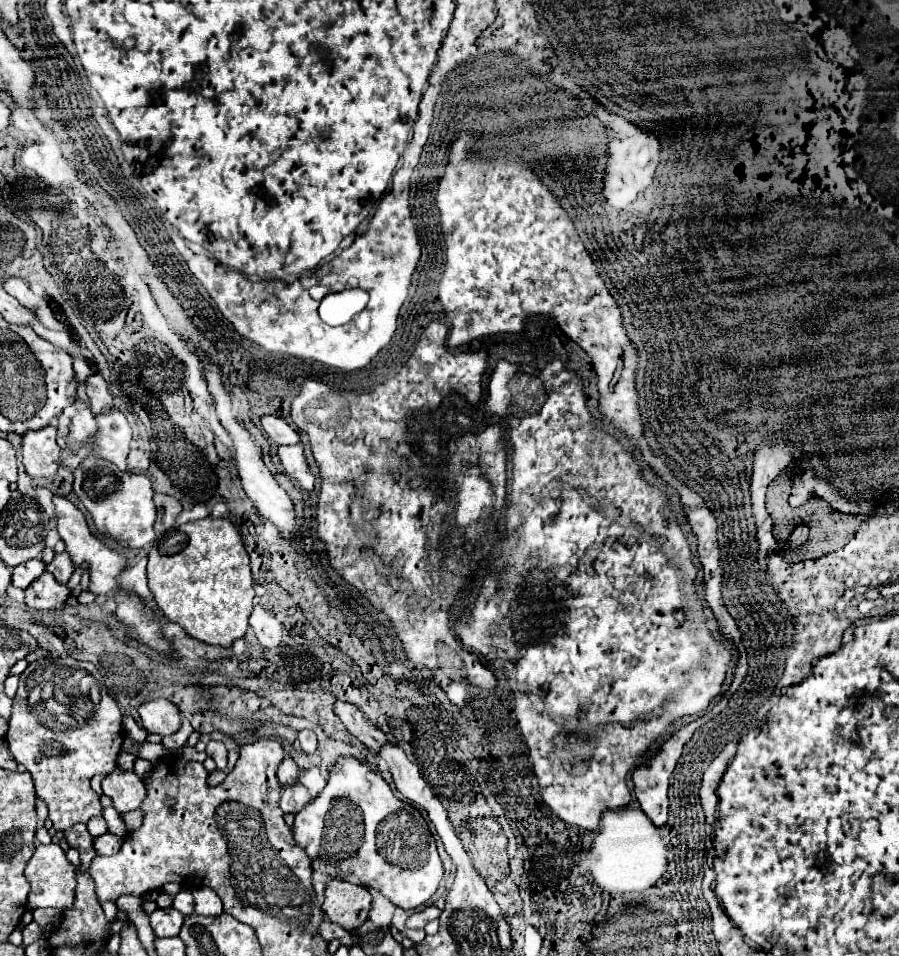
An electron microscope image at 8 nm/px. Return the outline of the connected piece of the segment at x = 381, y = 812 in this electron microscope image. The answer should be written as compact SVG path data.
M339 758L337 766L331 770L325 790L295 816L293 836L313 860L313 870L319 870L329 878L343 878L375 888L395 906L405 910L423 906L435 894L443 878L443 862L421 812L399 800L379 774L371 772L355 758Z

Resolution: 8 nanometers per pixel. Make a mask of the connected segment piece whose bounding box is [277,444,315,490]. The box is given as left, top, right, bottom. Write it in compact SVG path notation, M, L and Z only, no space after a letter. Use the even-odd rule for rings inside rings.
M295 444L295 446L279 446L277 456L279 456L279 462L285 468L285 472L289 476L293 476L303 490L313 490L315 478L313 478L311 470L309 470L309 466L305 462L303 446L301 444Z

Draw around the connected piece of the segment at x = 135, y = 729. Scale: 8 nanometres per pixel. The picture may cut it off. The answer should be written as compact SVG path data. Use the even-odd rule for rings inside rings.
M131 716L122 718L122 728L125 729L127 737L142 743L146 740L148 733L143 728L141 729Z

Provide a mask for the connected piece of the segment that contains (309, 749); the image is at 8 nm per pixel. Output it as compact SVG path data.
M301 730L299 732L299 742L301 742L303 752L307 752L307 754L313 754L317 750L317 736L311 730Z

